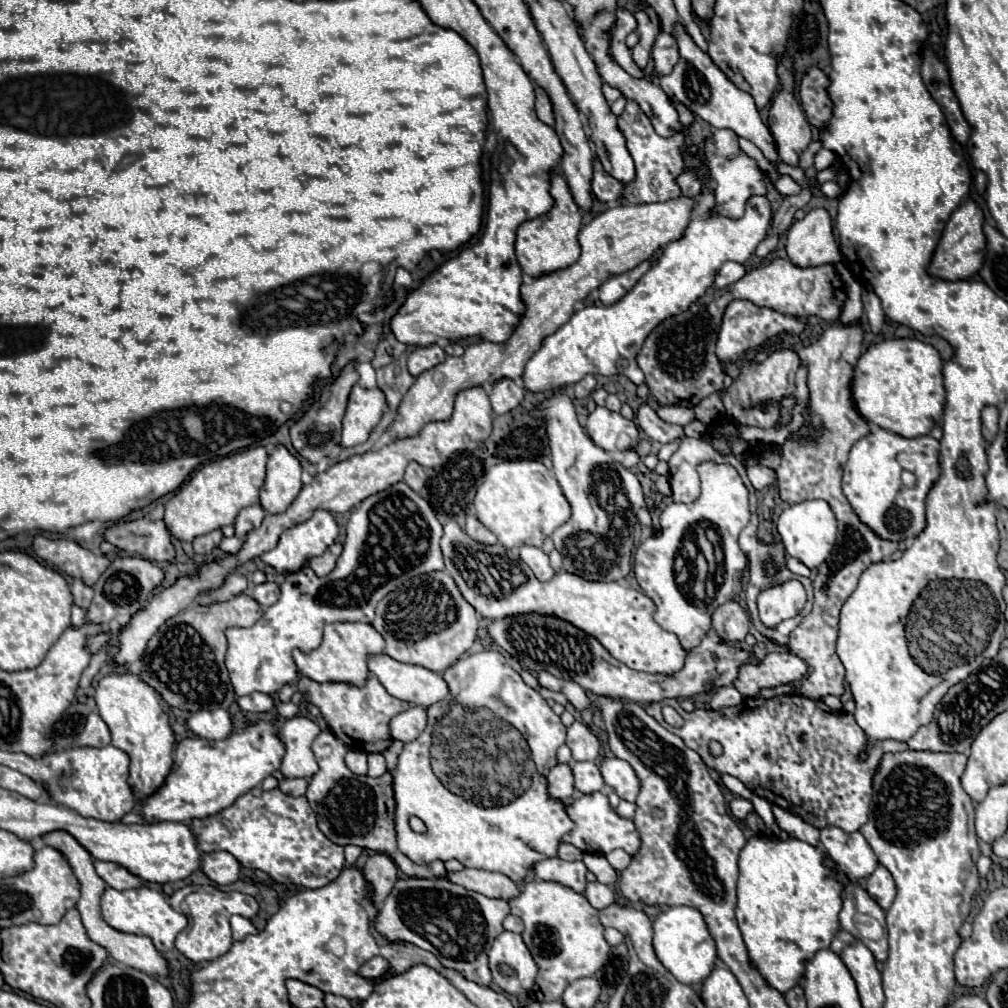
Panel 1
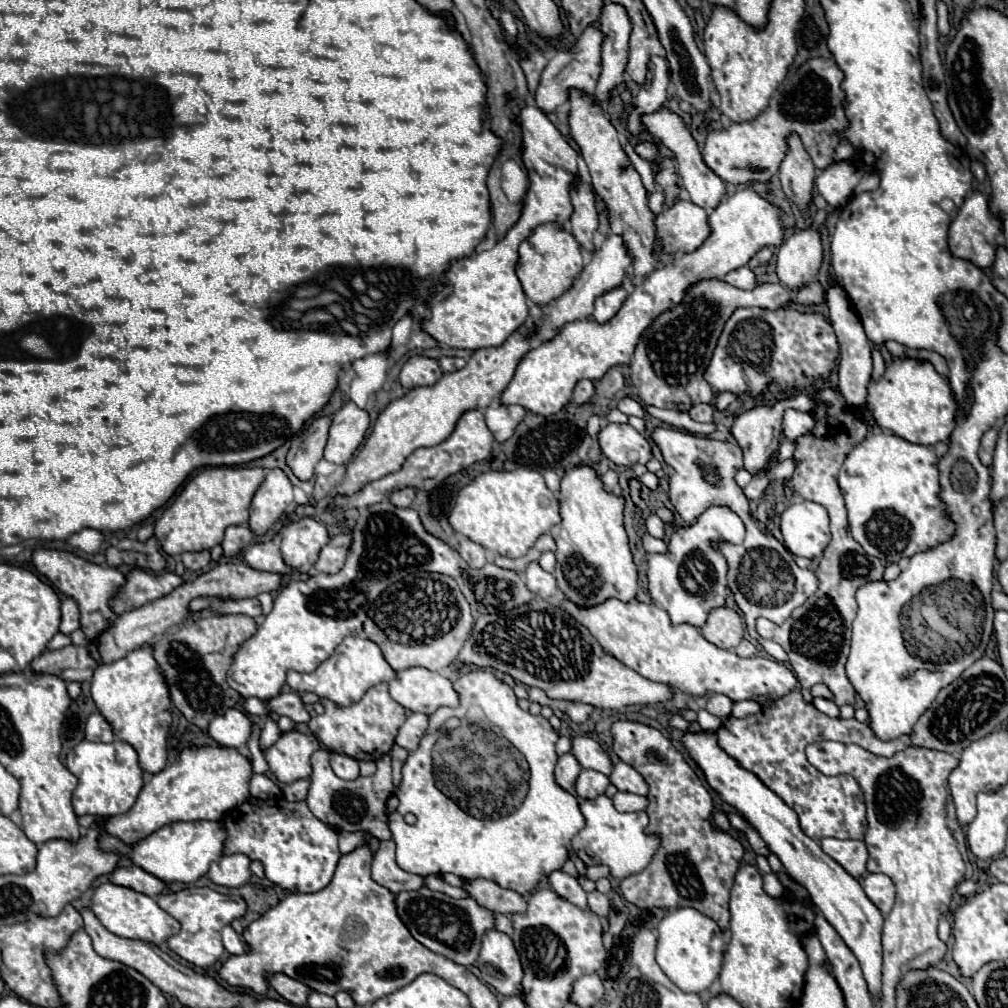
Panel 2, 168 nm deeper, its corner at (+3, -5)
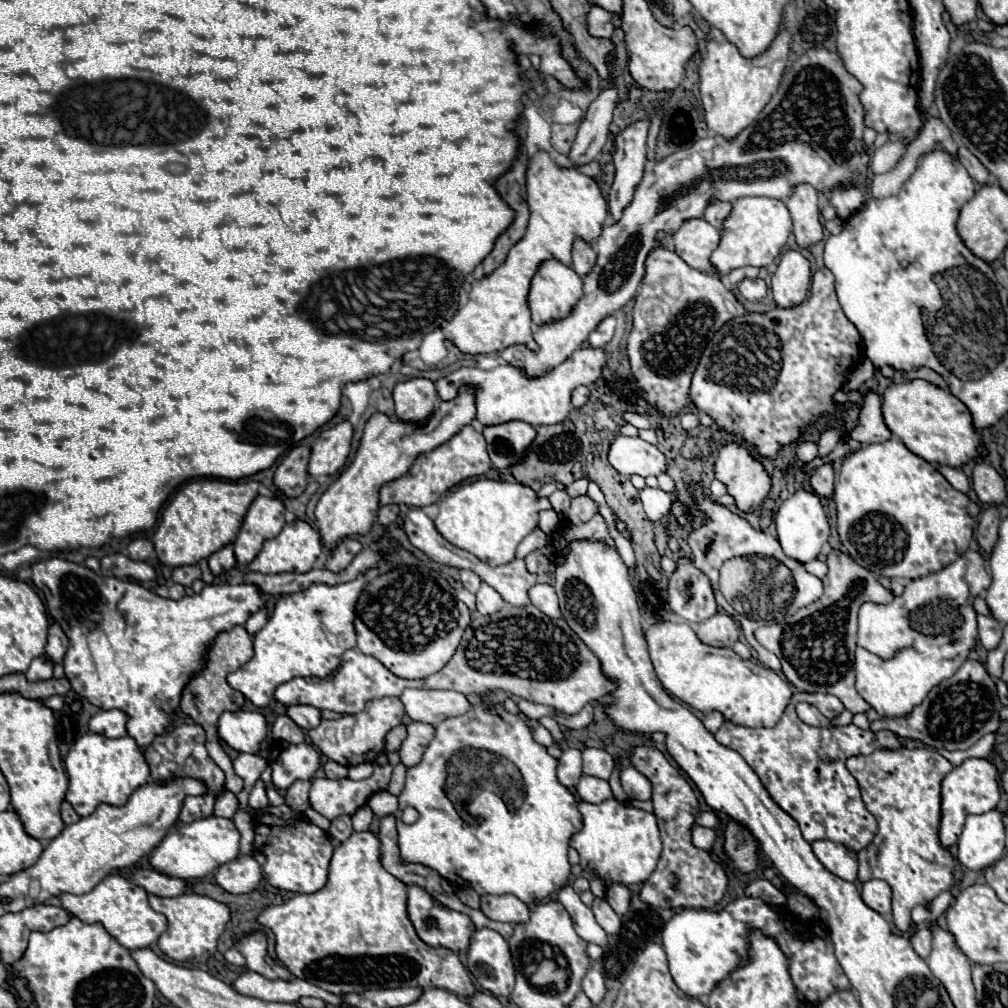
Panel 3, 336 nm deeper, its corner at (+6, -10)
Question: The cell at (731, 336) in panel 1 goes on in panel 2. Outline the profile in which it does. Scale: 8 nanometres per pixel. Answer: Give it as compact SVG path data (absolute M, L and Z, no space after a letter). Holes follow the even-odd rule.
M737 309L717 341L713 357L705 369L705 381L719 393L763 395L771 383L781 391L807 389L829 379L839 357L839 341L821 313L801 313L795 309Z

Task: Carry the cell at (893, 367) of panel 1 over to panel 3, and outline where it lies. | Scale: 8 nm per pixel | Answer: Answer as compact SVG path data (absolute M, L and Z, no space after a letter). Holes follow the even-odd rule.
M916 378L912 382L890 384L882 398L882 414L888 430L896 434L910 452L928 460L930 464L940 462L960 468L984 452L980 434L972 426L968 408L956 396L936 388L936 384L928 384L926 380Z

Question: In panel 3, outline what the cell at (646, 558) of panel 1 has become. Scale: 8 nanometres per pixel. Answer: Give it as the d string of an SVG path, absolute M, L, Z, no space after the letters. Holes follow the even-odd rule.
M678 558L676 570L668 580L668 604L672 612L690 622L702 622L716 614L718 604L708 576L698 570L692 558Z

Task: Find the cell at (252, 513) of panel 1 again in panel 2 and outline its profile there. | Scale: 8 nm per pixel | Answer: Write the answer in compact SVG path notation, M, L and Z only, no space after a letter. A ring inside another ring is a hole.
M227 527L225 531L225 539L221 543L223 547L223 555L225 557L235 557L237 553L245 551L251 543L253 543L251 531L247 531L247 527Z

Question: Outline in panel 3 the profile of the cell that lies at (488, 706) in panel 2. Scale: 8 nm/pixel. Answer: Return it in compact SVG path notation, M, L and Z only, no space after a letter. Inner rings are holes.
M478 702L472 704L464 716L440 722L420 764L408 768L404 790L398 796L400 810L396 810L394 816L402 864L424 864L460 888L472 888L480 896L514 894L524 904L536 904L560 890L570 880L568 846L570 838L582 828L582 816L572 792L556 778L556 762L558 760L534 740L532 728L520 716L508 714L504 704ZM466 746L496 752L518 766L528 796L516 812L510 812L496 794L483 790L467 806L477 808L474 813L481 819L480 826L468 826L458 816L444 794L444 768L448 754ZM406 806L420 812L418 822L412 826L406 826L400 820Z

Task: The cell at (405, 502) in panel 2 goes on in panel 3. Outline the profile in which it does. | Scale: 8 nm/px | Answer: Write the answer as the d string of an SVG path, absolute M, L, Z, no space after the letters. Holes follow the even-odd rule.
M388 504L388 506L380 506L378 512L378 520L382 526L388 526L390 522L394 522L398 518L398 504Z

